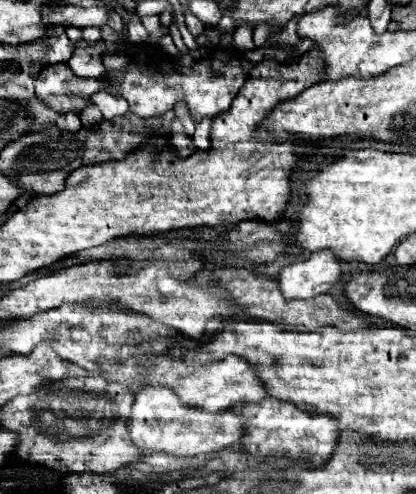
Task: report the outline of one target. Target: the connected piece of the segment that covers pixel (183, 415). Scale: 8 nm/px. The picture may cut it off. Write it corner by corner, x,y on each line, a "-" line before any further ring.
142,387
136,393
136,401
130,413
130,437
132,441
144,449
144,451
164,451
176,457
194,457
194,455
206,455
206,453
214,453
220,451
224,447
232,447
234,443
240,443
244,437
246,427
242,425
242,417
238,413
232,411
204,411
200,407
192,407
192,405
184,405
180,401
180,397
170,389
170,387

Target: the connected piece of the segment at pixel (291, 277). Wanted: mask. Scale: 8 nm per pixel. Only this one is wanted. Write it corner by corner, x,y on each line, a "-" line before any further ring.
316,251
306,261
284,267
278,275
280,289
288,299
310,299
328,293
340,279
342,261
334,251

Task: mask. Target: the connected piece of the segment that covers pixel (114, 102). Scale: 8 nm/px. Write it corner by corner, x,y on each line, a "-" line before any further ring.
106,91
94,93
90,97
90,103
96,105
102,111
104,119
108,119
108,121
114,119
114,117
118,117
118,115
124,115
128,111
128,103
126,101
118,101
112,93
106,93

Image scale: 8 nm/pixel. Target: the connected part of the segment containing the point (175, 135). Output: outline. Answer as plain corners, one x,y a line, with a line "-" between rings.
178,117
172,121
170,143
172,143
172,147
176,149
176,153
180,157
188,157
188,155
192,155
196,151
196,145
192,143
192,137
186,135
186,131
184,131
184,127
182,127
182,123
180,123

